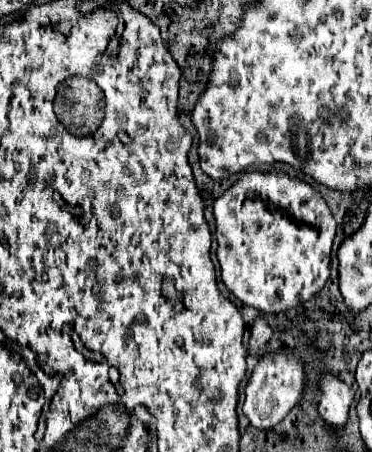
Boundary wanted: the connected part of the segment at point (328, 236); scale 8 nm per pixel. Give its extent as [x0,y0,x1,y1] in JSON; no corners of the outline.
[215,173,335,313]

